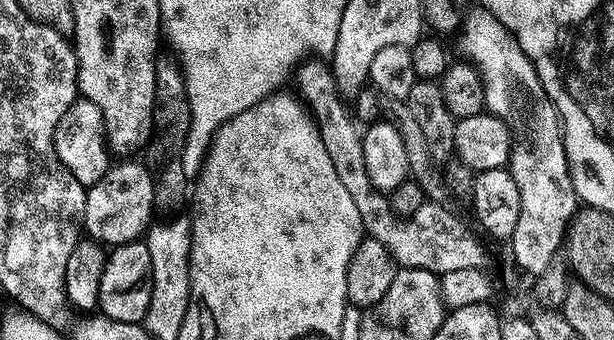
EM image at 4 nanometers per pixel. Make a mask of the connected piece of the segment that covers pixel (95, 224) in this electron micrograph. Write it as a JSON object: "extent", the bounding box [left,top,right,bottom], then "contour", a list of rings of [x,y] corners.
{"extent":[83,161,155,246],"contour":[[[141,161],[113,163],[98,182],[89,185],[84,199],[83,231],[95,243],[106,246],[126,244],[139,239],[151,225],[155,213],[155,180]]]}

